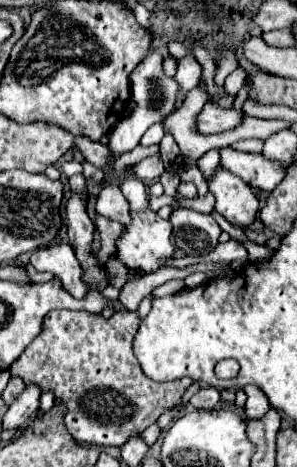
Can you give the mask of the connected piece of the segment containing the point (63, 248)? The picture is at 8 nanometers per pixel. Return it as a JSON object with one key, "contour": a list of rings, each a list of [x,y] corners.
{"contour":[[[58,243],[38,249],[30,255],[30,265],[36,271],[48,271],[60,277],[70,295],[80,299],[86,295],[86,285],[82,283],[82,267],[70,245]]]}

